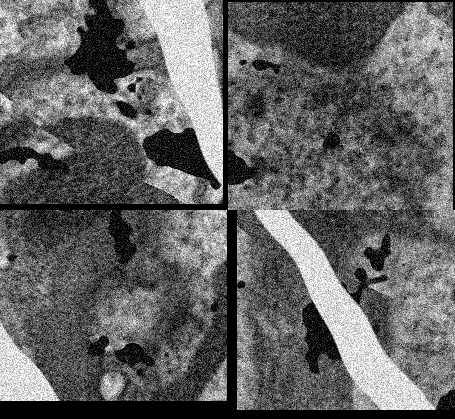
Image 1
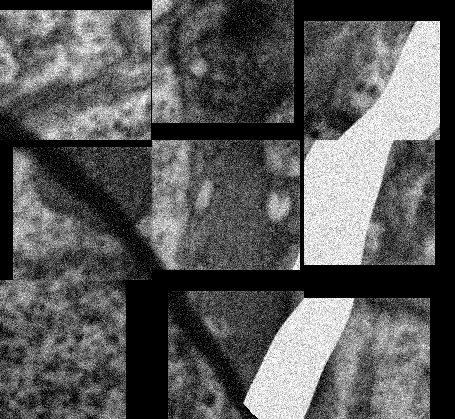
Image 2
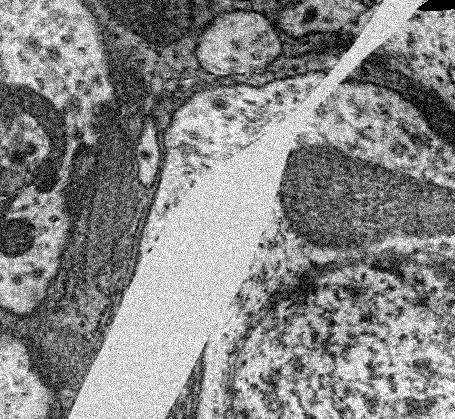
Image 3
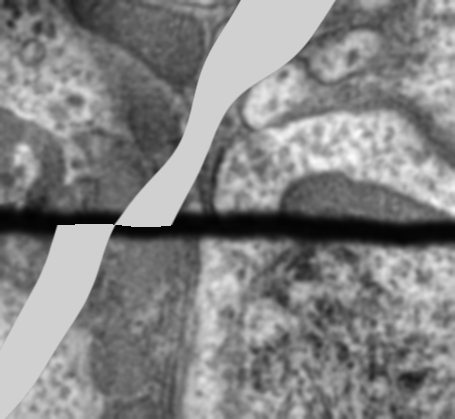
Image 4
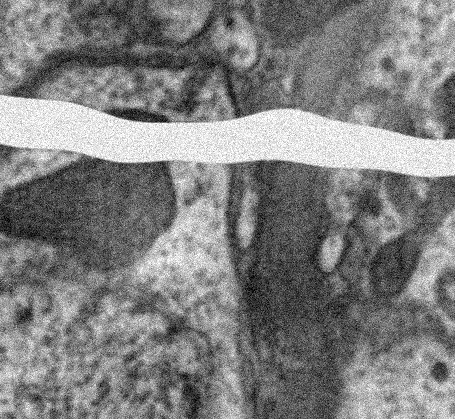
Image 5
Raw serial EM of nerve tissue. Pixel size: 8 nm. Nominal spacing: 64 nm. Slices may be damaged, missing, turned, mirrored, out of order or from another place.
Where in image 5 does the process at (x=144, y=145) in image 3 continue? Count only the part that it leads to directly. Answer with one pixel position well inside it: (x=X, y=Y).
(x=245, y=228)

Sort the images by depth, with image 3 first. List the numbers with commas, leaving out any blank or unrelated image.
3, 4, 5, 1, 2

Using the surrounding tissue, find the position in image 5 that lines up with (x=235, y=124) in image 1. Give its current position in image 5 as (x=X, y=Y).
(x=0, y=344)

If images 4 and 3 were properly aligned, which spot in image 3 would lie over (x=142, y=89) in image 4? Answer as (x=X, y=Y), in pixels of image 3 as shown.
(x=117, y=45)

